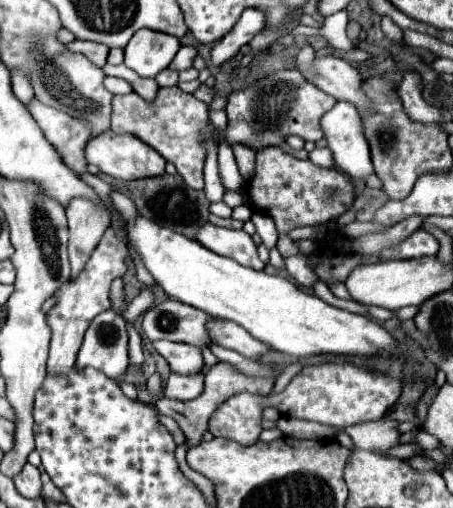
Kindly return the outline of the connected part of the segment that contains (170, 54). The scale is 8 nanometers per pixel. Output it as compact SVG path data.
M139 29L125 47L125 65L141 77L157 77L157 73L169 67L179 47L181 43L173 35Z

